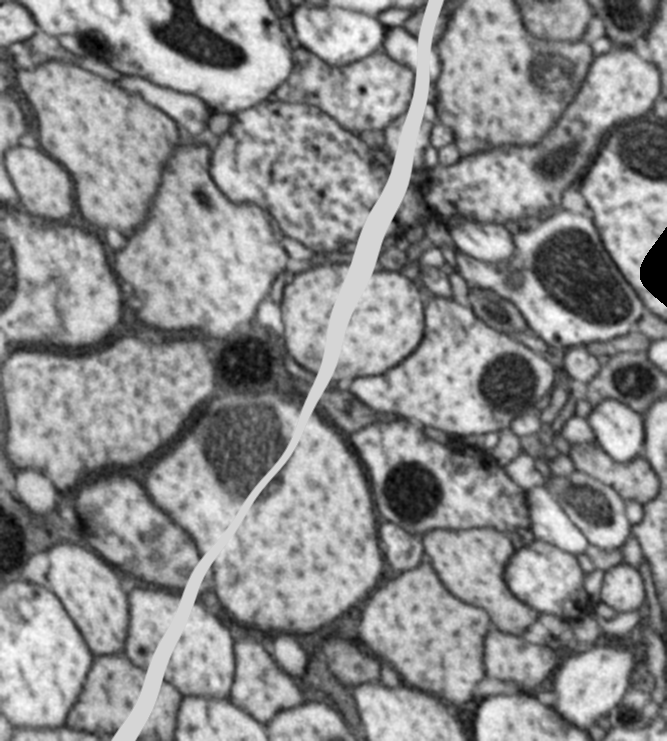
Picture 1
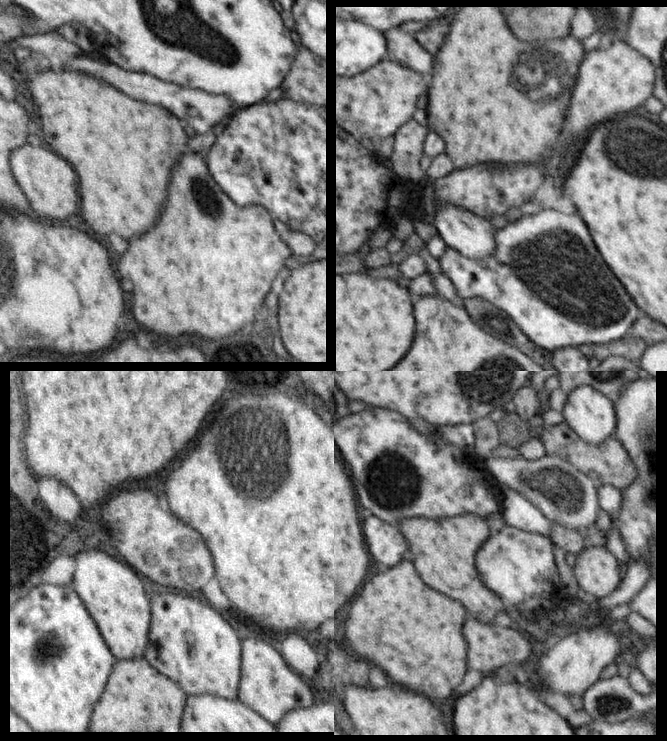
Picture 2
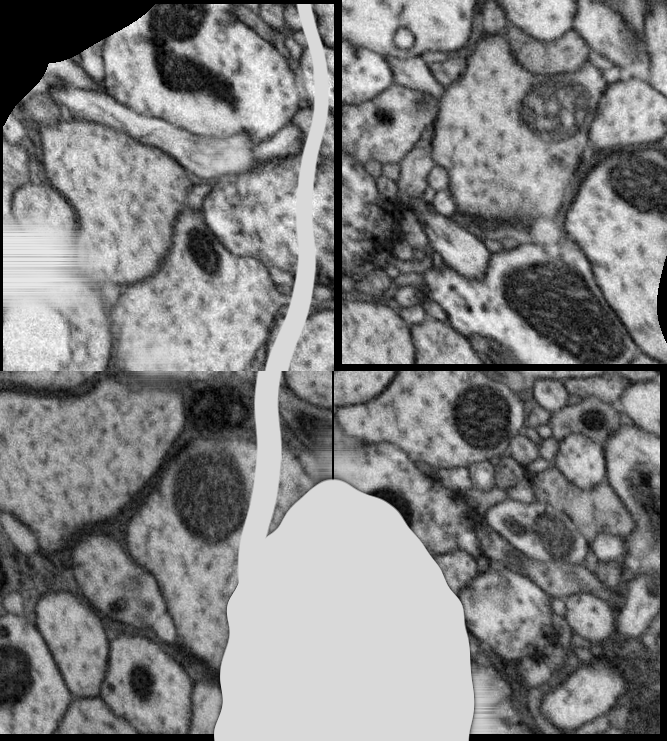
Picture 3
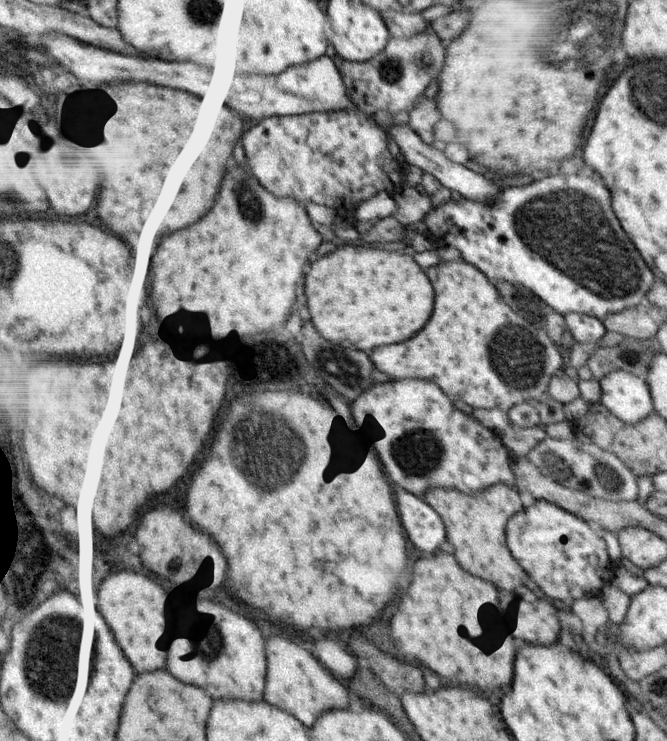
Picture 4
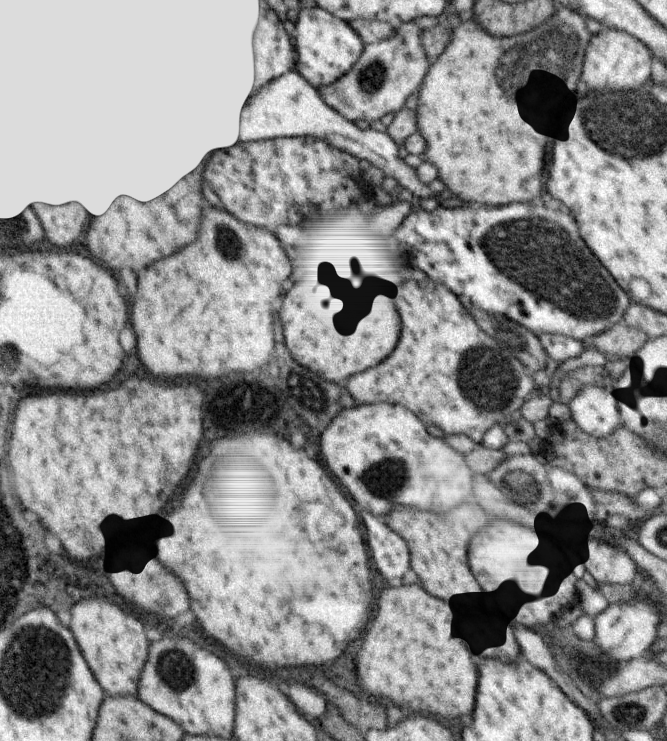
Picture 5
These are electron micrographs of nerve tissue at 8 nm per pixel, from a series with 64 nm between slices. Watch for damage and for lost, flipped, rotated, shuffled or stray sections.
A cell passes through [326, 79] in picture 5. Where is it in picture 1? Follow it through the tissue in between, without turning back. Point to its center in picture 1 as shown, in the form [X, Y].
[337, 36]

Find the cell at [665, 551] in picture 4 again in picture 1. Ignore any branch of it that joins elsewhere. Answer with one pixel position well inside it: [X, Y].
[624, 588]

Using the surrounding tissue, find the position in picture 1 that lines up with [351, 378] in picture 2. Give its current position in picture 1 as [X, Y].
[368, 388]

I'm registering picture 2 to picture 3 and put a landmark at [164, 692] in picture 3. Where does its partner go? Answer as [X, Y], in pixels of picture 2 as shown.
[212, 660]

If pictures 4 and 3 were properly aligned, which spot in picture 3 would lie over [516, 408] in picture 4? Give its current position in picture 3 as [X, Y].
[475, 467]

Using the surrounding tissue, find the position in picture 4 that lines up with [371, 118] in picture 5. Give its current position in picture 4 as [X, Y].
[392, 106]

